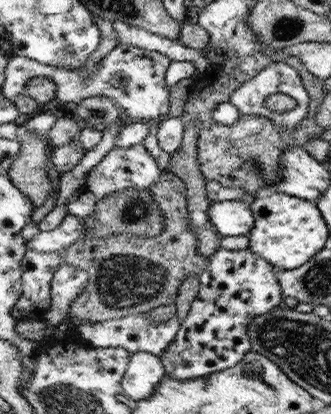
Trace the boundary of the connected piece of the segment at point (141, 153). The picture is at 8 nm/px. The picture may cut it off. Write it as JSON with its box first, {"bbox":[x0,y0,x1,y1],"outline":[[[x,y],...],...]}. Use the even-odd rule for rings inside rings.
{"bbox":[86,144,161,199],"outline":[[[143,144],[117,149],[107,155],[87,177],[86,187],[103,199],[127,188],[149,189],[161,175],[159,165]]]}

